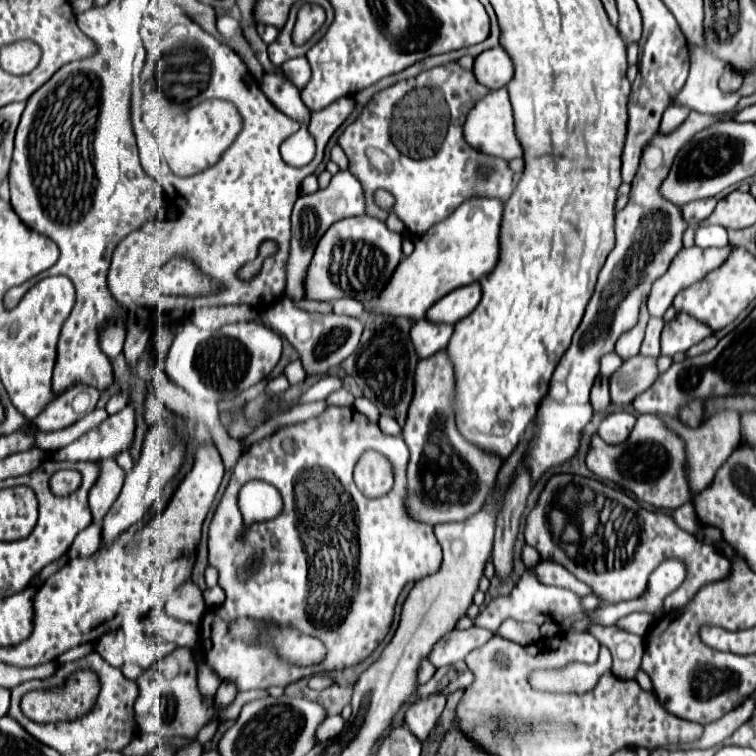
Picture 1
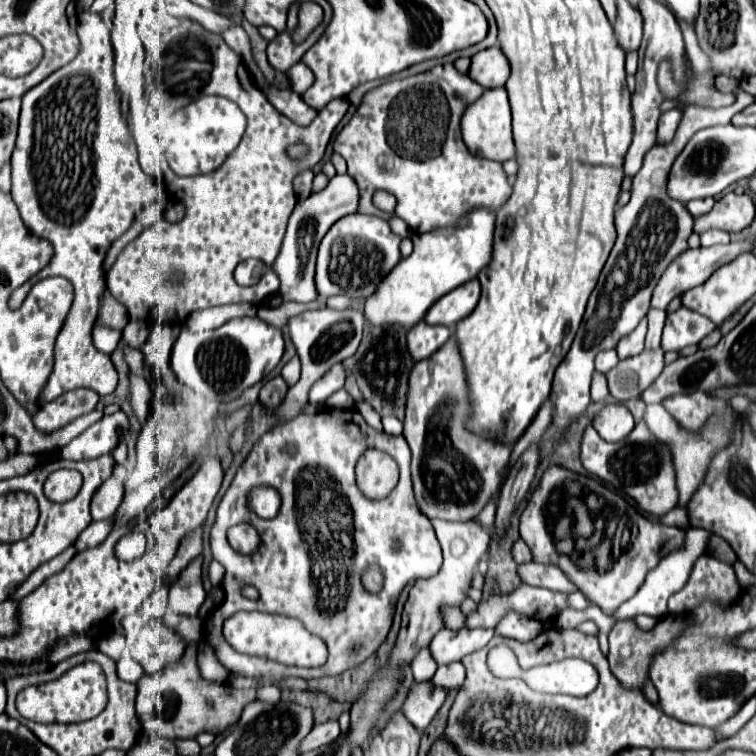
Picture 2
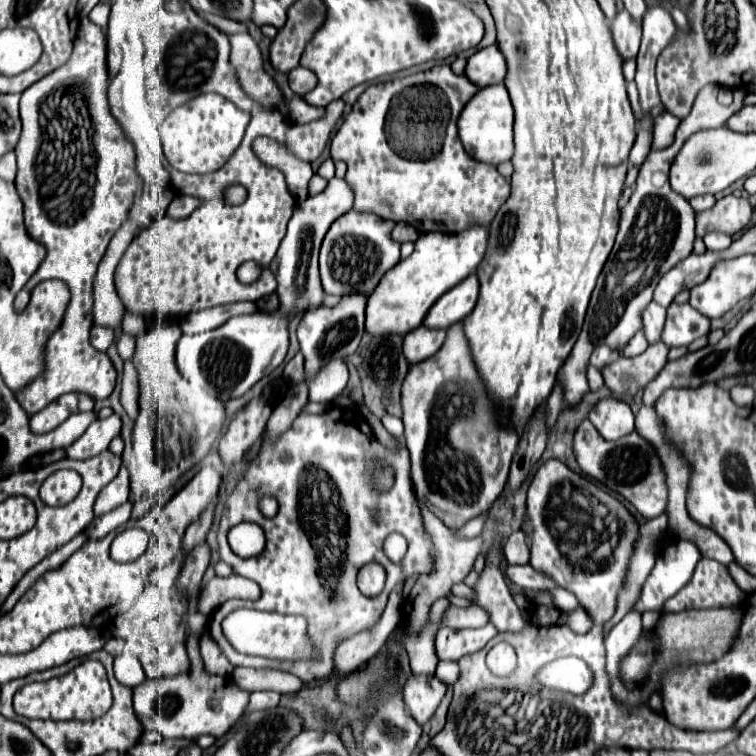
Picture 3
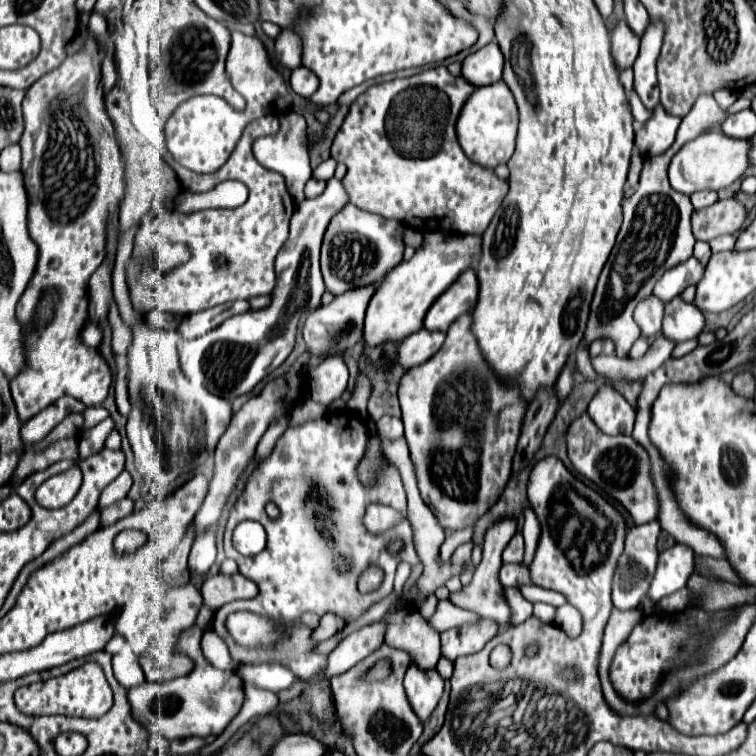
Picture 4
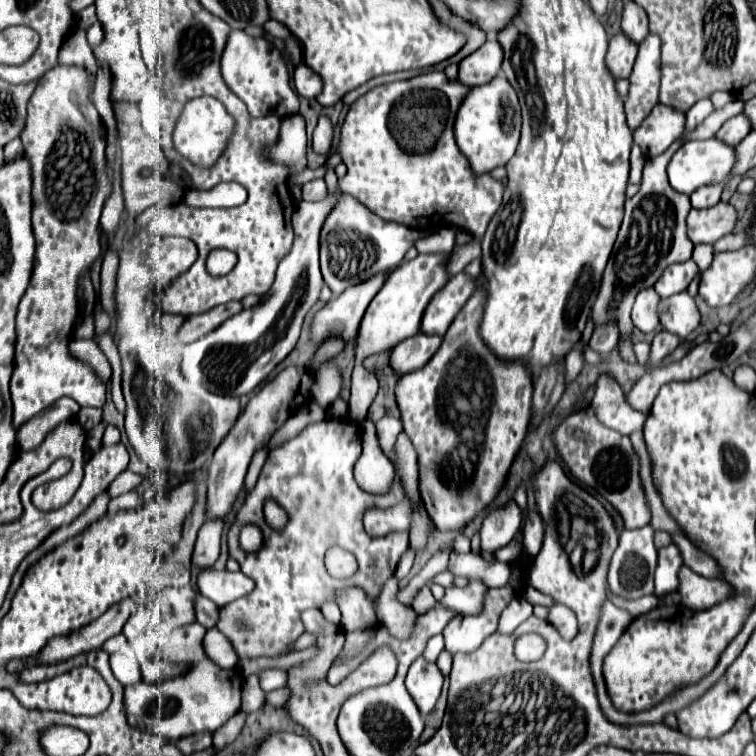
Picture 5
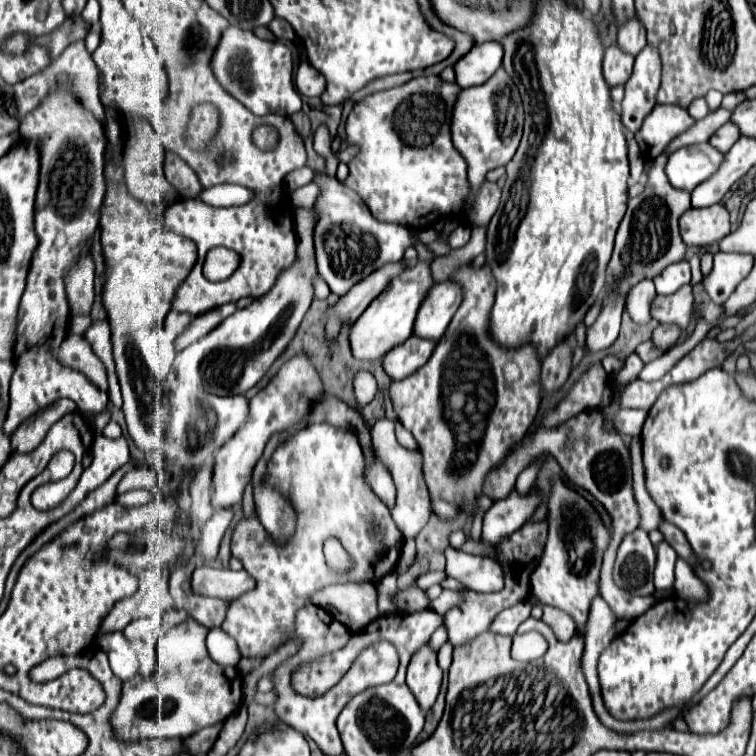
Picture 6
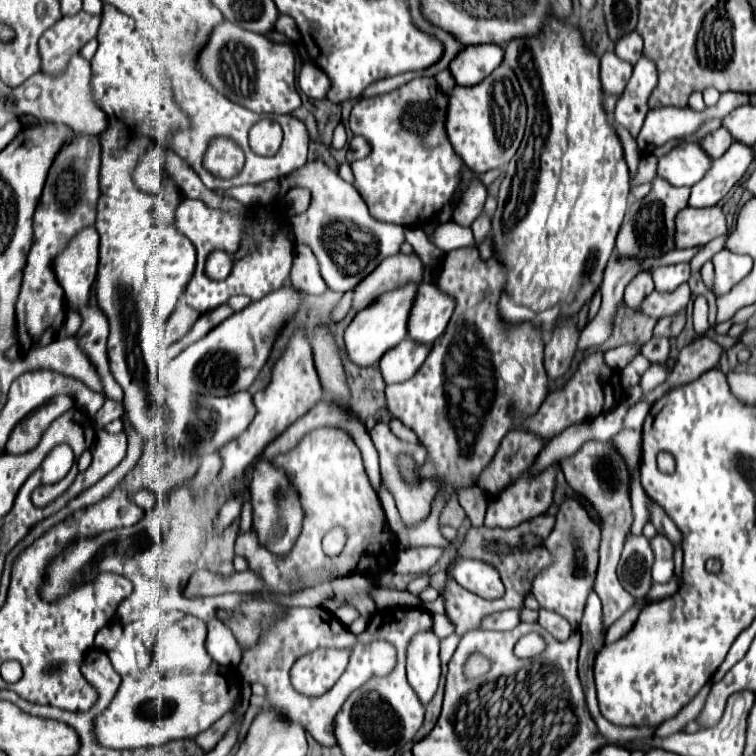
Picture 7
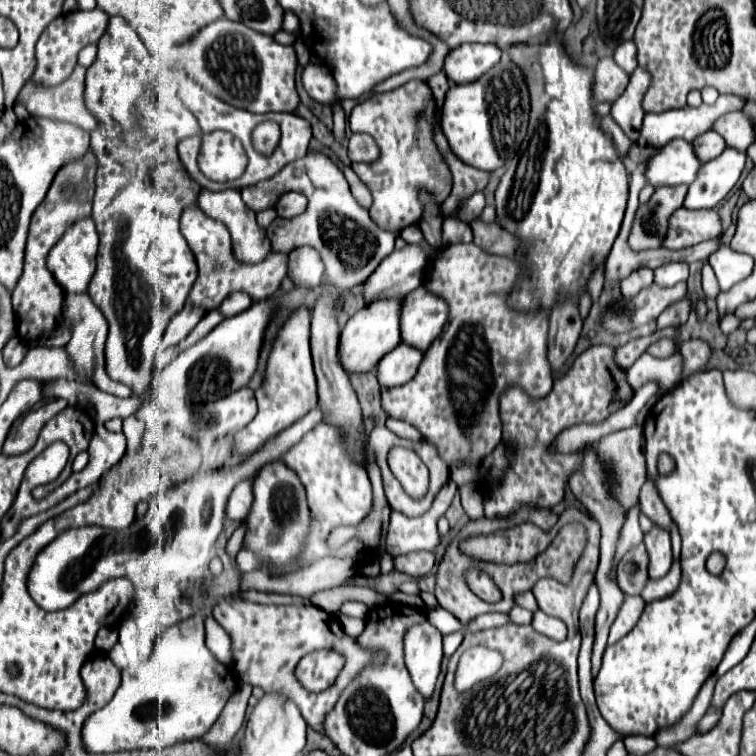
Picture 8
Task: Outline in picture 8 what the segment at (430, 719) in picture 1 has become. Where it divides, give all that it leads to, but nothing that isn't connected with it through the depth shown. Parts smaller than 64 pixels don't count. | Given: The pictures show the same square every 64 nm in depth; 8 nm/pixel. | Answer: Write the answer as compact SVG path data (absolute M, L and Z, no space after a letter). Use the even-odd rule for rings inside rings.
M428 620L410 626L404 632L404 656L416 690L430 698L442 664L442 634Z

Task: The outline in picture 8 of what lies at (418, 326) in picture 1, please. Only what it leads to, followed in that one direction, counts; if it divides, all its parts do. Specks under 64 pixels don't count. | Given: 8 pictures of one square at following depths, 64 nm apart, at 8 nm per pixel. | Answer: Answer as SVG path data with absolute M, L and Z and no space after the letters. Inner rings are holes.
M398 344L392 352L388 352L376 370L376 378L382 388L392 388L392 386L402 386L408 380L414 378L420 362L422 362L422 352L408 346L408 344Z

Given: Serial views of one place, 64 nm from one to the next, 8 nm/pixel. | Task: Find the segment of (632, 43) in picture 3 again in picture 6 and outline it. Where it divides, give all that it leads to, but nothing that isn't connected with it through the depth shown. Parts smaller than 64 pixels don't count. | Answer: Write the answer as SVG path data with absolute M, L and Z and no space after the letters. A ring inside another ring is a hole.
M616 44L606 48L602 70L604 70L604 80L608 82L608 86L614 88L614 86L626 84L626 80L632 74L632 64L634 64L634 58L620 52L620 48L616 48Z

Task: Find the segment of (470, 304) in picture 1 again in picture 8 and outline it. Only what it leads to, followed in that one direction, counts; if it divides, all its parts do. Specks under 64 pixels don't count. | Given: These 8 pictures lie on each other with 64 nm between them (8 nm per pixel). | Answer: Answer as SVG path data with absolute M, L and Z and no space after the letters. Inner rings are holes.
M422 286L416 288L416 292L410 292L402 302L400 340L424 352L442 332L448 318L448 306Z

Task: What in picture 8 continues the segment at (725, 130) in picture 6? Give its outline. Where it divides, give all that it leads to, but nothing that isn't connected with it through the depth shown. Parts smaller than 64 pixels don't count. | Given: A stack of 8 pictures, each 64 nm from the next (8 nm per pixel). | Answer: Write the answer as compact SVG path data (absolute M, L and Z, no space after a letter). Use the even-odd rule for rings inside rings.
M708 130L692 142L692 148L694 148L696 158L704 164L704 162L710 162L716 156L720 156L720 152L726 148L726 144L724 144L724 140L720 140L720 136L716 136L716 132Z

